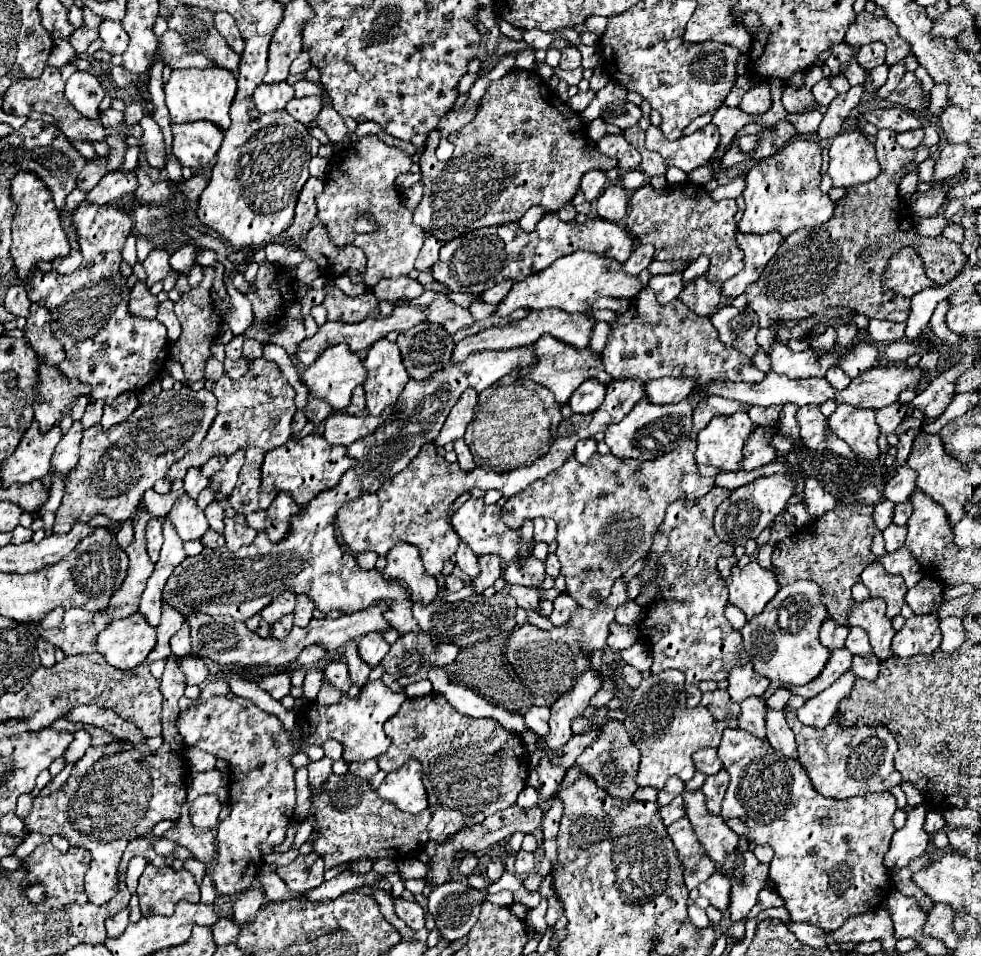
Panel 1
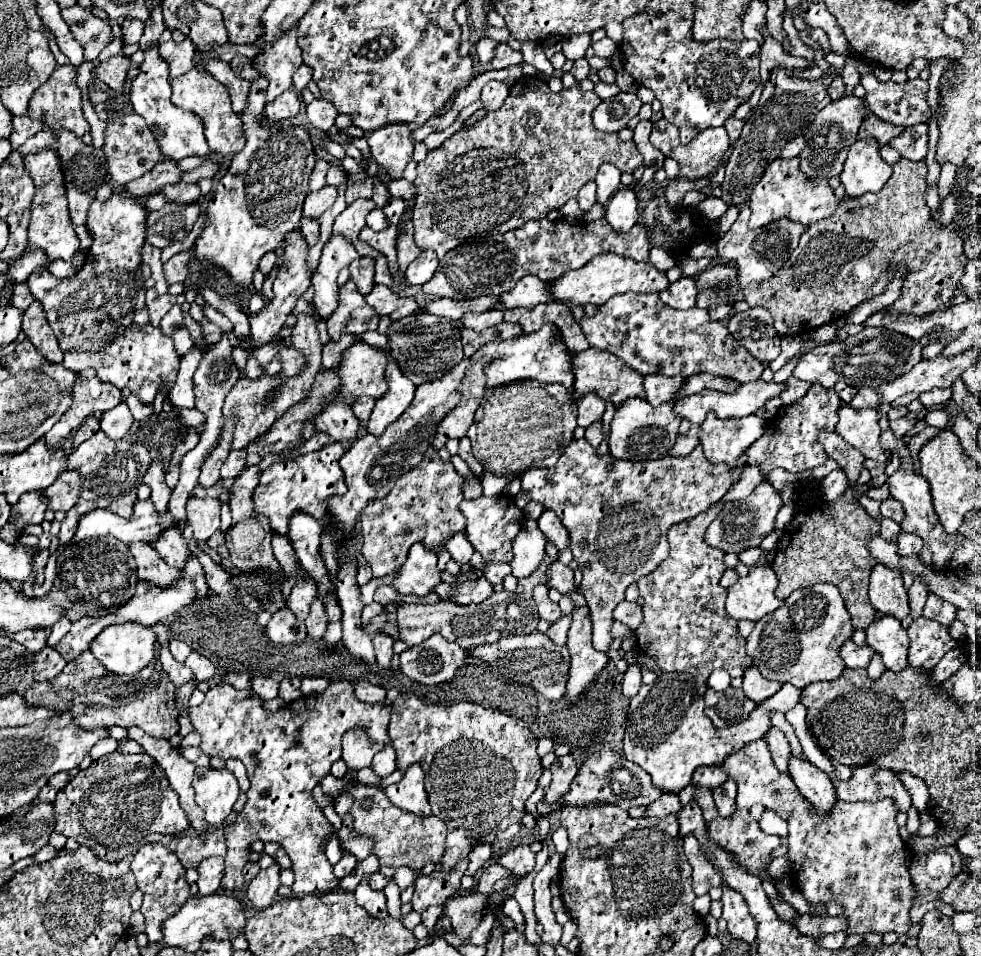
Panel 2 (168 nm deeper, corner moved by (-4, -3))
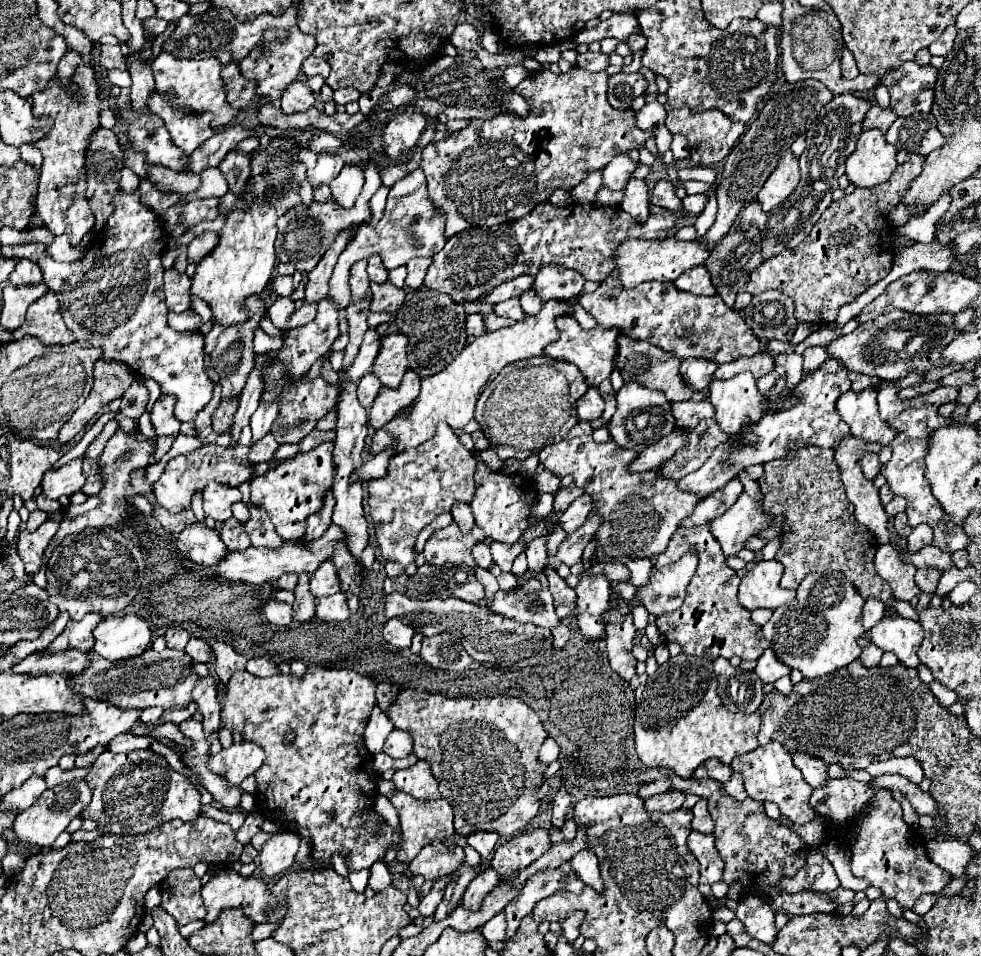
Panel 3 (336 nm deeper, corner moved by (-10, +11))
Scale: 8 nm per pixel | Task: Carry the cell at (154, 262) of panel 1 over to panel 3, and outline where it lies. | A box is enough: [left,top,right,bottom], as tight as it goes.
[188,233,218,263]

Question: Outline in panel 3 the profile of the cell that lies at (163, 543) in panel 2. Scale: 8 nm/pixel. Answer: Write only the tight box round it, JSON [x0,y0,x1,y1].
[178,523,228,567]

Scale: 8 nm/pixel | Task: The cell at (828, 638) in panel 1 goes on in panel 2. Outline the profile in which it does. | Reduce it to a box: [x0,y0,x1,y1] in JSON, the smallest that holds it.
[840,639,874,669]

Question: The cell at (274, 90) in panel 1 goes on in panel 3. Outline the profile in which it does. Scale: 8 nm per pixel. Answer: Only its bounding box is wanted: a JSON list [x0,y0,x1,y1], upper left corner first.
[280,81,314,115]

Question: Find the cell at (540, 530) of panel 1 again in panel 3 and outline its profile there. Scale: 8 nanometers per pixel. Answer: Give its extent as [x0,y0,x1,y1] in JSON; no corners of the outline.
[560,495,594,535]

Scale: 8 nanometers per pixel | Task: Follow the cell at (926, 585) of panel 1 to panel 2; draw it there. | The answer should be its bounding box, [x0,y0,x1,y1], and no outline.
[924,593,956,625]

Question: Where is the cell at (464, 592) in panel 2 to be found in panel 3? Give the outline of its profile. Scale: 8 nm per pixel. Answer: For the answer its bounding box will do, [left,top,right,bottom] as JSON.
[384,563,484,603]

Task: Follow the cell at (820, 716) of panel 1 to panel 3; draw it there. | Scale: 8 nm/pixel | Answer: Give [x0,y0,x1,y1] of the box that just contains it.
[866,757,924,783]

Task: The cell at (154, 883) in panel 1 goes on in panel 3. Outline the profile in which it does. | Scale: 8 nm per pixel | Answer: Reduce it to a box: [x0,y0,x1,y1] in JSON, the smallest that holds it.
[162,869,206,925]

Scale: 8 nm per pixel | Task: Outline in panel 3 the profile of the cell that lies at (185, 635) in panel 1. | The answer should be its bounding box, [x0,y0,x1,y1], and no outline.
[164,627,192,649]

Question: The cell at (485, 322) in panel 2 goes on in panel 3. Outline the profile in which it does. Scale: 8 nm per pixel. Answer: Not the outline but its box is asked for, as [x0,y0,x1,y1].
[494,297,526,321]

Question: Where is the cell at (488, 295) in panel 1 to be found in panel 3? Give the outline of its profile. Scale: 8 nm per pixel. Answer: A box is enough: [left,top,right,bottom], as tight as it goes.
[534,265,586,301]

